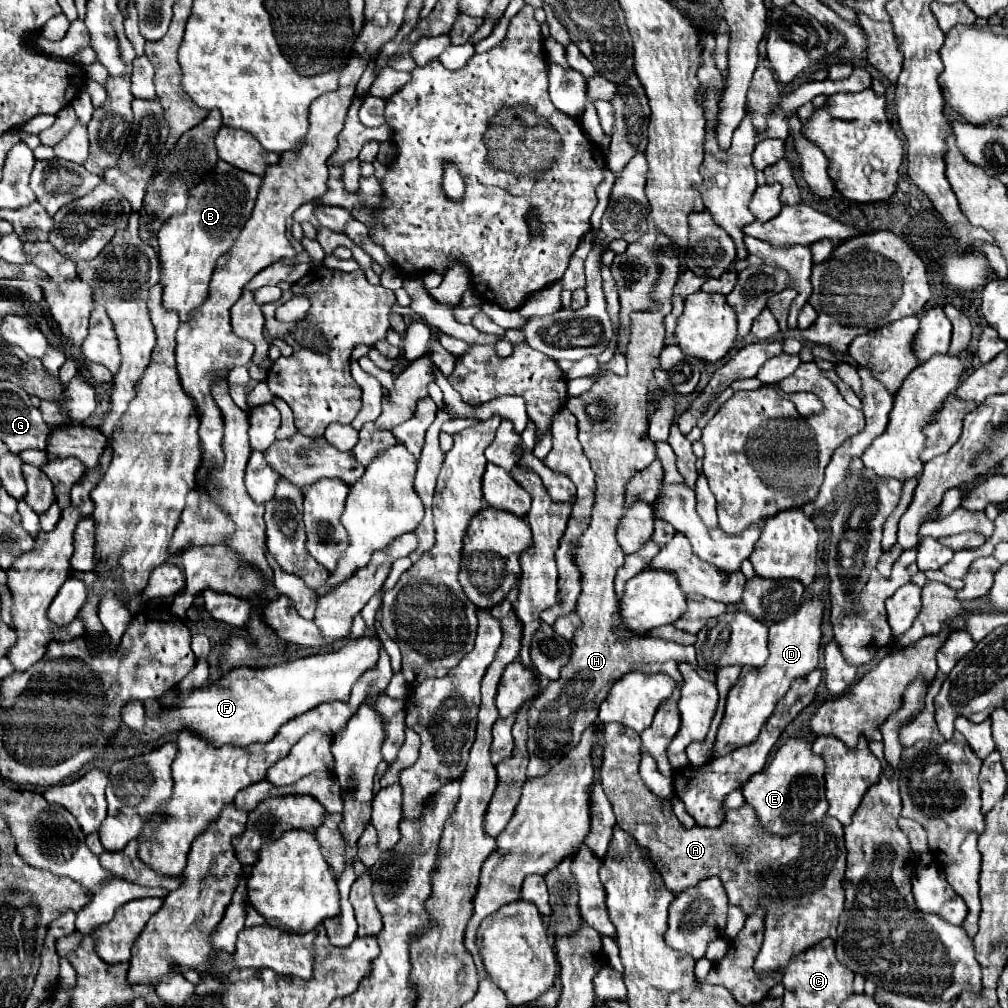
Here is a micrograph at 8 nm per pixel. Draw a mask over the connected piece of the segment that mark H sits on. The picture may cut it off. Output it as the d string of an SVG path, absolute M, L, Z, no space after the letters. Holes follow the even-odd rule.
M661 258L661 278L655 286L653 298L661 304L657 310L637 312L631 316L631 338L627 344L627 376L605 374L595 382L595 386L581 394L579 398L569 398L567 408L579 420L579 442L591 462L591 468L597 476L597 496L591 510L591 522L587 530L579 536L579 546L575 550L575 562L583 572L581 596L577 600L577 614L583 620L583 626L573 636L573 654L569 664L561 670L561 678L549 682L547 688L533 700L529 710L529 768L527 780L545 776L571 748L579 744L581 734L587 726L597 720L599 704L609 696L613 684L629 672L667 672L677 684L681 684L681 674L677 670L679 662L689 662L697 666L695 648L683 646L669 640L659 640L651 636L621 636L621 630L615 628L619 618L619 602L615 596L613 580L617 568L623 566L623 550L617 544L617 526L625 514L625 486L635 472L647 468L657 460L655 442L647 436L647 392L653 380L655 368L659 368L659 354L663 350L663 316L671 312L671 294L677 282L679 262L677 258ZM605 400L611 410L611 418L605 422L591 420L585 414L585 404Z

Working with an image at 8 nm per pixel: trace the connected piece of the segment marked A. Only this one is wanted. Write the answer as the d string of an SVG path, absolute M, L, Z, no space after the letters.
M607 724L605 738L601 782L617 816L617 826L631 832L639 846L649 850L665 886L677 896L705 876L717 876L725 886L731 906L739 906L747 916L753 908L763 906L765 936L755 958L759 976L783 976L793 956L807 952L825 938L835 940L835 924L845 908L841 880L847 858L843 826L835 818L823 818L789 838L779 838L763 830L749 806L741 806L725 814L723 826L695 826L687 830L675 818L671 806L659 802L639 776L639 734L623 724Z

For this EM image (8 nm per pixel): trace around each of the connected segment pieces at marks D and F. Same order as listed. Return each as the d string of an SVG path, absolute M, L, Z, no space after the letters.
M807 600L793 616L789 616L783 622L777 622L769 628L769 658L767 664L759 670L743 668L737 684L729 690L725 716L717 732L717 740L713 744L713 758L721 758L729 752L733 752L739 746L751 744L767 718L773 714L779 700L787 694L791 684L797 678L805 678L811 670L817 668L817 656L819 656L819 640L821 640L821 616L823 616L823 604L819 600Z
M363 636L345 642L333 652L321 652L293 662L267 666L265 670L247 666L235 668L227 678L221 678L211 686L197 688L189 698L175 704L171 710L163 710L157 718L145 718L147 724L139 736L143 740L155 740L165 732L189 728L207 738L213 746L247 746L253 742L269 742L287 720L323 702L347 702L353 682L365 670L375 666L377 658L379 642L371 636Z

